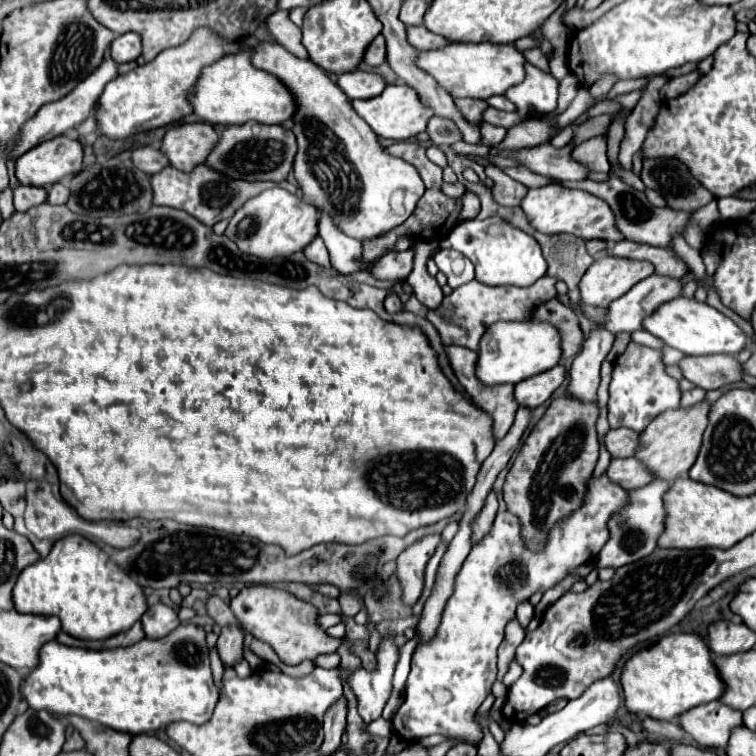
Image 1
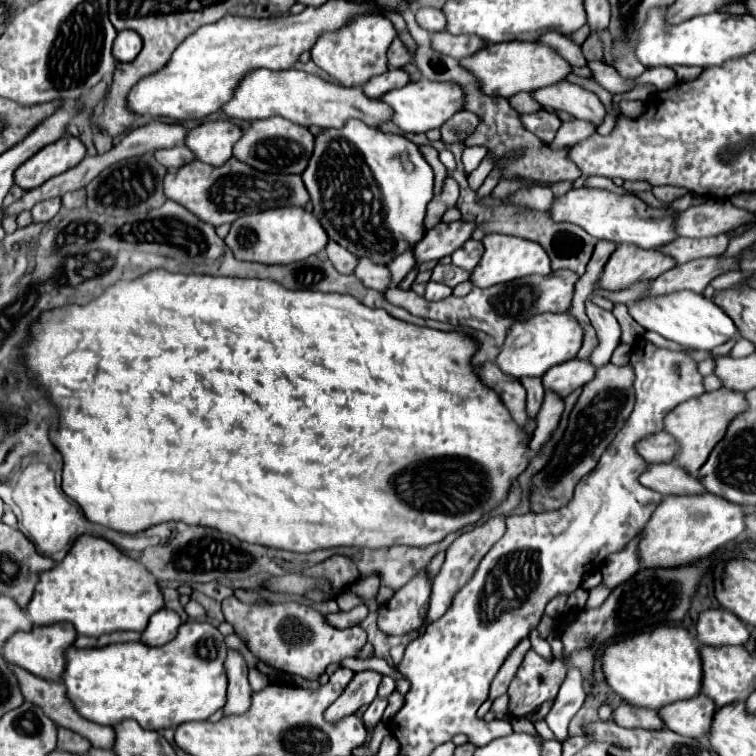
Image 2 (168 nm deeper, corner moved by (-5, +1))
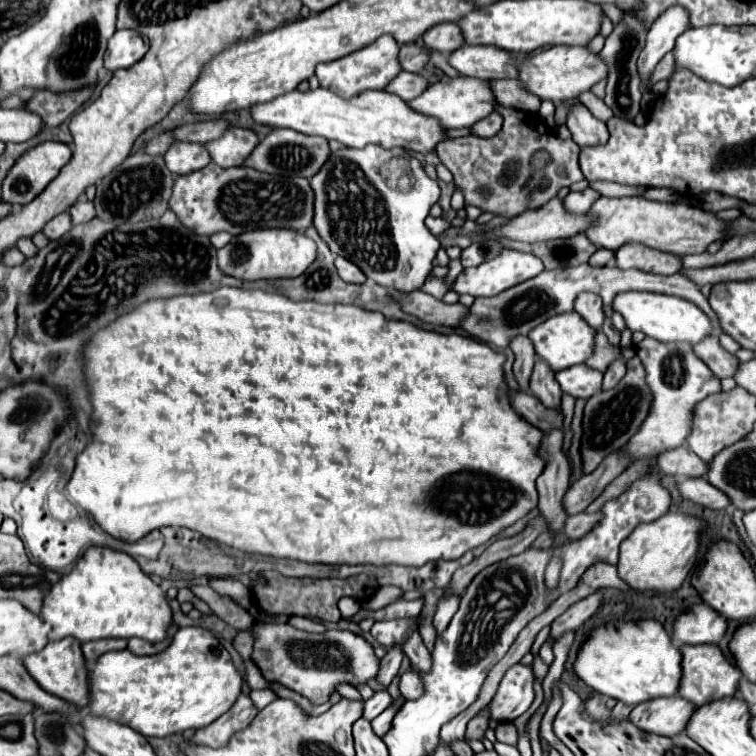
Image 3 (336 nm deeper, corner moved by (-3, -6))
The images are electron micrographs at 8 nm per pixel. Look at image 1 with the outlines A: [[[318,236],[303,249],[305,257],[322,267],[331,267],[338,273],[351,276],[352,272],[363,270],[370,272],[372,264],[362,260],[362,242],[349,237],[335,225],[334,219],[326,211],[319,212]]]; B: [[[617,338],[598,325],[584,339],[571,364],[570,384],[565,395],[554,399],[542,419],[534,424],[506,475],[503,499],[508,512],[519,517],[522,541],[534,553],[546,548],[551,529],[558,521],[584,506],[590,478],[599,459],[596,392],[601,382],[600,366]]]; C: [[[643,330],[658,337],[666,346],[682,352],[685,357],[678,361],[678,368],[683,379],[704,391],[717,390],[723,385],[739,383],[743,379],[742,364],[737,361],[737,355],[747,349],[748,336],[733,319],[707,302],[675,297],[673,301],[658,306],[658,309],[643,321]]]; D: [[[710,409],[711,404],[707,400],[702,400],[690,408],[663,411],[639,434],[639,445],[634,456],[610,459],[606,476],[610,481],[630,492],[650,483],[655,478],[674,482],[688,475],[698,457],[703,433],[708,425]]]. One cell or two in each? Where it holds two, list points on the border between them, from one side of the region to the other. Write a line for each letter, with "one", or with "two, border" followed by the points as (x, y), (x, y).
A: two, border (318, 236), (325, 244), (328, 260), (331, 265)
B: two, border (564, 395), (582, 402), (595, 402)
C: two, border (685, 356), (723, 353), (736, 358)
D: two, border (632, 456), (644, 465), (654, 478)

